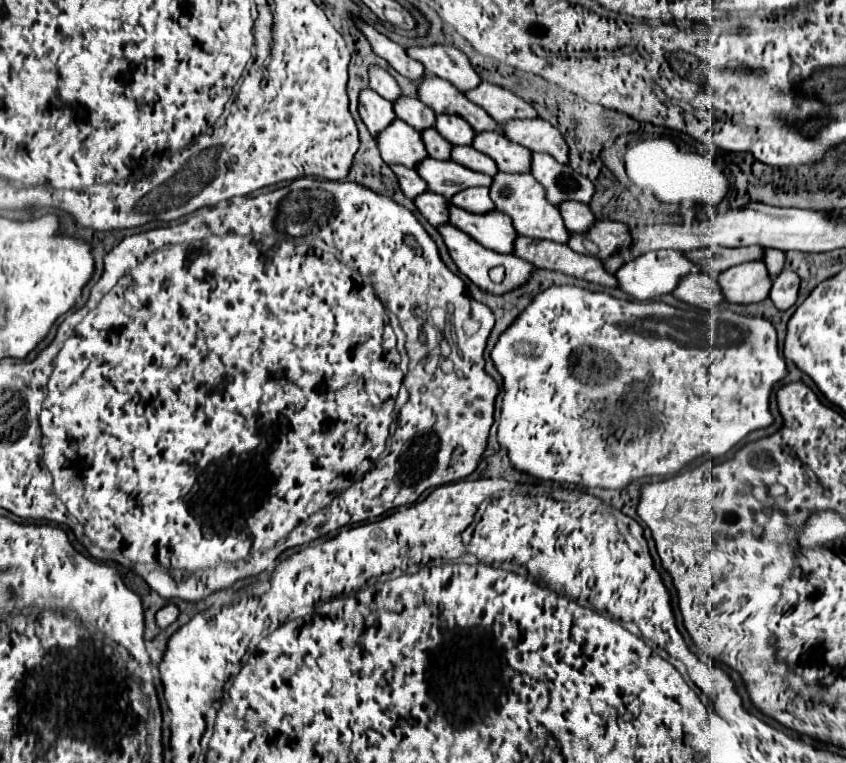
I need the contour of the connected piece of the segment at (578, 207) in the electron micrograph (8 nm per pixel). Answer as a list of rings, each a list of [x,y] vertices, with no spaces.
[[[566,202],[566,204],[560,204],[558,210],[560,210],[564,224],[570,232],[588,232],[596,222],[592,210],[586,208],[586,204]]]

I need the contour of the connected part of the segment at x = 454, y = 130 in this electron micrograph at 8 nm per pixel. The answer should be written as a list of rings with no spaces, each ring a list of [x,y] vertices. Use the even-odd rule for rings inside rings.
[[[438,114],[438,124],[434,128],[454,146],[472,146],[474,130],[460,116],[448,116],[448,114],[442,116],[442,114]]]

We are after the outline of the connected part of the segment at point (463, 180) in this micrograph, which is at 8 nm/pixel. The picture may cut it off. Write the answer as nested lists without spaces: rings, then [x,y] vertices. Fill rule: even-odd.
[[[434,158],[424,160],[422,164],[418,164],[418,174],[426,180],[428,190],[446,196],[448,200],[472,186],[490,186],[492,178],[480,172],[474,172],[470,168],[464,168],[462,164],[456,164],[452,160],[448,162],[440,162]]]

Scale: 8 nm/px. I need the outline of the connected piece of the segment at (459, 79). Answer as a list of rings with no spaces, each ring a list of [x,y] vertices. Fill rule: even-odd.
[[[414,46],[408,50],[408,56],[422,62],[428,76],[448,80],[460,92],[468,92],[480,84],[480,76],[470,66],[466,54],[462,54],[454,46]]]

